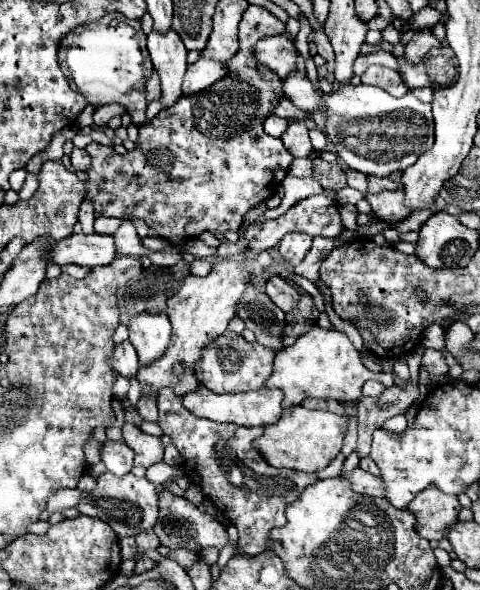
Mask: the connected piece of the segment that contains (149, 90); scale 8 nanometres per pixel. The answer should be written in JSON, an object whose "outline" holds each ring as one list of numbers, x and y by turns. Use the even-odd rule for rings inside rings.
{"outline":[[153,72,151,78,145,82,145,94,147,94,147,102,153,102,159,98,159,74]]}

